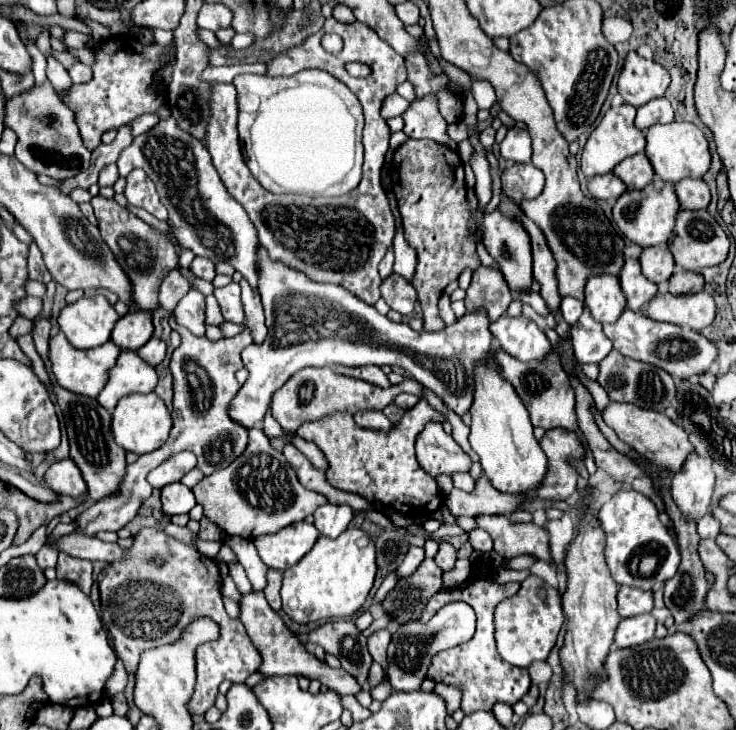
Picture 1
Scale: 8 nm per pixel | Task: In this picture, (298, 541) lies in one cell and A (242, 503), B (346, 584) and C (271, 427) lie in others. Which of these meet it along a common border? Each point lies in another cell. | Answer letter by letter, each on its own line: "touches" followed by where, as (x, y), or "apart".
A: touches (278, 531)
B: touches (304, 556)
C: apart

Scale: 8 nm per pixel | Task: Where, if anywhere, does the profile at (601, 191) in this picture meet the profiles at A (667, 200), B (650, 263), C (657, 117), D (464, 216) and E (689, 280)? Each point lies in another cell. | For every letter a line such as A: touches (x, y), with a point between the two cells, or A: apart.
A: touches (620, 195)
B: apart
C: apart
D: apart
E: apart

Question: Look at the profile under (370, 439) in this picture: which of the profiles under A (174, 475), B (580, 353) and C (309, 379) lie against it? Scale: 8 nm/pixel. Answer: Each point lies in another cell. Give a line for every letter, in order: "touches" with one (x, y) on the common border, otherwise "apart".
A: apart
B: apart
C: touches (325, 415)

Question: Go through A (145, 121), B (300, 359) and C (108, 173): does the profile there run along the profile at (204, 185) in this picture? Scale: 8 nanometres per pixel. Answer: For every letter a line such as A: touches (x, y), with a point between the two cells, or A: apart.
A: touches (148, 130)
B: touches (256, 267)
C: touches (117, 169)

